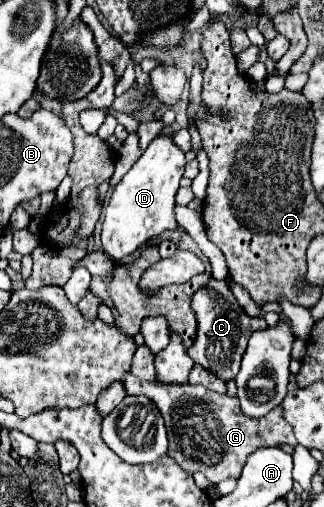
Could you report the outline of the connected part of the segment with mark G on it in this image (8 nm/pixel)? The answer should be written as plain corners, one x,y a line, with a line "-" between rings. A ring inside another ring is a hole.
131,372
123,374
123,384
127,394
145,394
161,410
169,436
167,456
189,474
203,472
211,484
225,478
239,478
239,466
245,466
247,456
261,446
297,446
293,430
283,418
281,406
275,406
263,418
251,418
241,412
237,396
219,394
201,384
165,384
159,380
147,382
139,380

